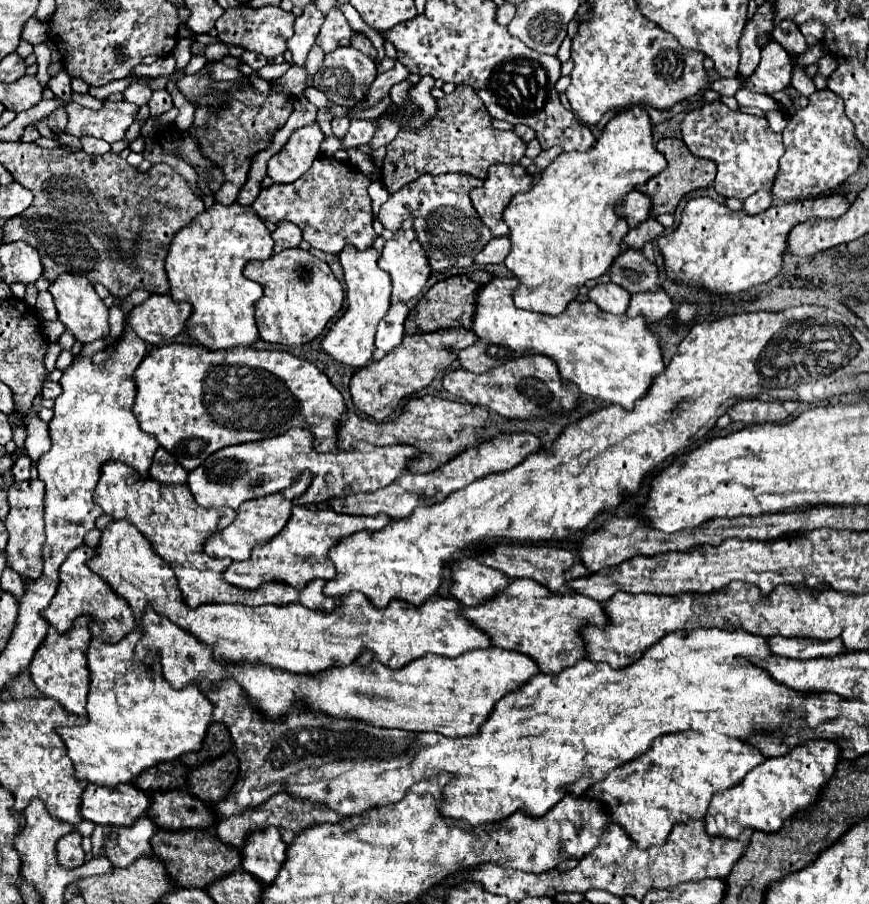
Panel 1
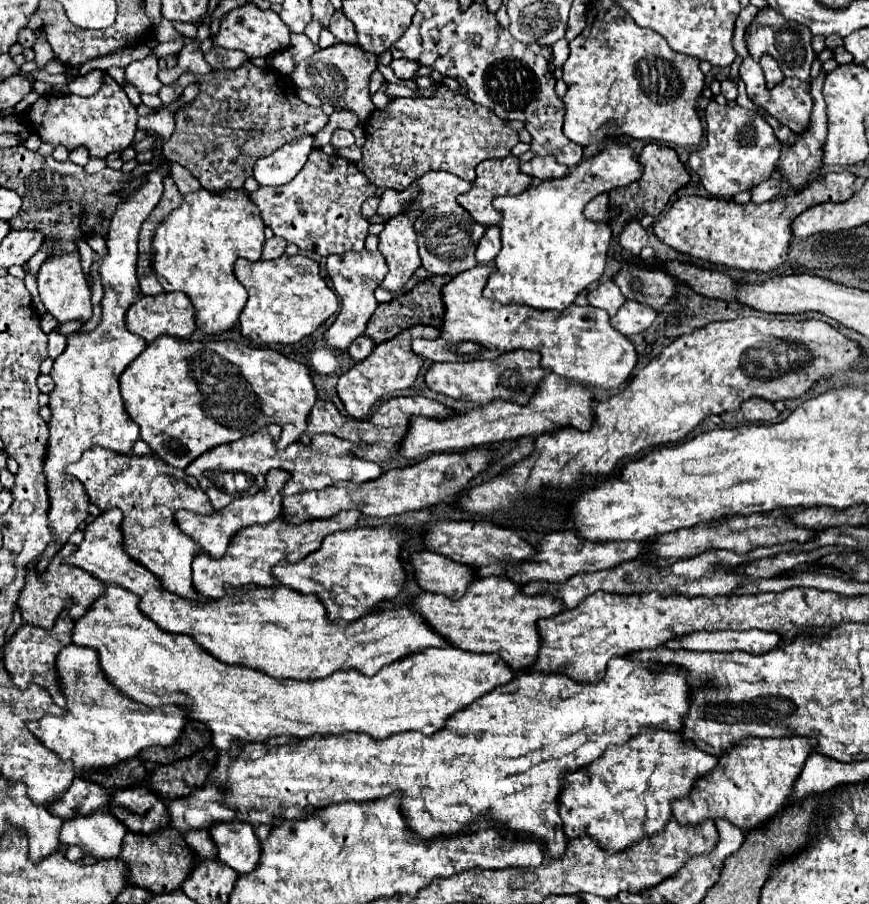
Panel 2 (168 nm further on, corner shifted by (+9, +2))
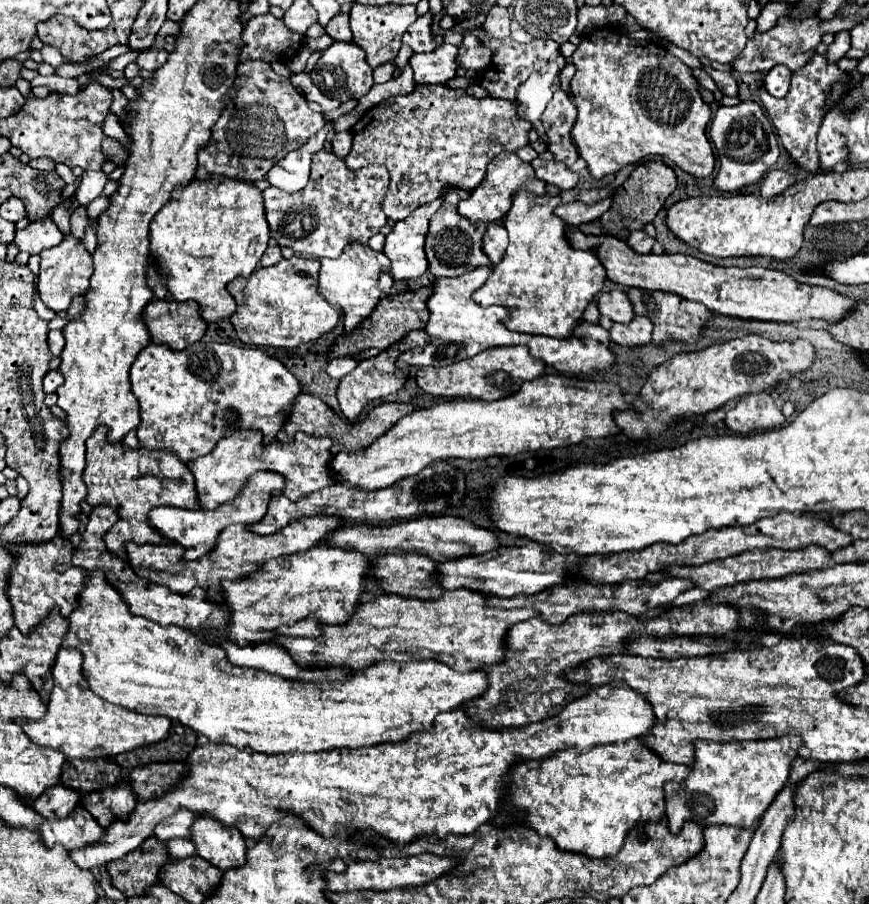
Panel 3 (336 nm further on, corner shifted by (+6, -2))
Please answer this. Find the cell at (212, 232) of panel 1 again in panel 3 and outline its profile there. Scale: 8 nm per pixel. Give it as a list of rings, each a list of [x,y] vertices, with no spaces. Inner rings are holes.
[[[211,177],[209,181],[197,181],[193,179],[191,183],[187,183],[185,187],[173,191],[173,197],[171,201],[153,217],[151,221],[151,257],[157,261],[159,265],[159,271],[163,273],[163,283],[167,287],[167,291],[171,293],[173,299],[177,301],[187,301],[187,299],[193,299],[199,303],[199,313],[201,317],[205,319],[205,323],[217,323],[217,321],[223,321],[227,317],[231,317],[235,313],[235,299],[231,297],[231,293],[227,291],[227,283],[233,281],[235,277],[249,277],[255,269],[257,269],[257,263],[259,259],[263,257],[265,249],[267,249],[267,241],[269,241],[269,225],[265,221],[265,207],[263,207],[263,197],[261,197],[261,191],[255,189],[253,183],[245,183],[245,181],[239,181],[239,179],[229,179],[229,177]]]

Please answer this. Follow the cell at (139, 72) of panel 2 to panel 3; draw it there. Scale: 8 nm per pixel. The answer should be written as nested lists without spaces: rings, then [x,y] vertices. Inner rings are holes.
[[[147,49],[143,55],[139,55],[137,57],[137,65],[141,67],[141,69],[145,69],[145,71],[155,71],[155,69],[159,69],[165,61],[167,61],[167,51],[165,49],[161,49],[161,51],[157,51],[157,49]]]

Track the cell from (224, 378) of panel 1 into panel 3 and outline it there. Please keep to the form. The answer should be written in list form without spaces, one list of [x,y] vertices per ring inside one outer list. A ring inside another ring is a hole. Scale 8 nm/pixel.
[[[197,341],[183,351],[173,351],[167,345],[149,343],[135,363],[131,365],[131,391],[141,405],[141,425],[137,437],[147,449],[167,449],[179,455],[183,463],[203,457],[215,449],[219,439],[229,437],[241,429],[265,431],[263,443],[277,441],[277,433],[283,429],[297,397],[303,393],[297,377],[269,353],[257,347],[237,347],[231,343],[203,343]]]

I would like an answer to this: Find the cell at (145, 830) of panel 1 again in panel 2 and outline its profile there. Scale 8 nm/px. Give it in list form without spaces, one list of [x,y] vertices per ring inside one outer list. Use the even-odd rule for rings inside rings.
[[[94,811],[90,815],[76,815],[64,821],[60,829],[60,843],[66,847],[76,845],[86,855],[94,855],[96,859],[116,859],[126,833],[128,829],[124,829],[124,825],[120,825],[120,821],[116,821],[116,817],[112,817],[108,811]]]

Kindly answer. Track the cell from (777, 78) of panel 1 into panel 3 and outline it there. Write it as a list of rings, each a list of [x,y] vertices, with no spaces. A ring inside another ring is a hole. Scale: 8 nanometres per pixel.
[[[775,65],[767,75],[765,75],[765,89],[773,97],[783,97],[789,91],[789,81],[791,81],[791,71],[785,65]]]

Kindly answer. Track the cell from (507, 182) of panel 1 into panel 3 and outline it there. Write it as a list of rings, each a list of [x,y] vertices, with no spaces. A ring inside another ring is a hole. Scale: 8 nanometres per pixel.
[[[499,153],[497,157],[493,157],[489,161],[487,175],[481,181],[481,185],[471,191],[469,199],[459,201],[457,209],[471,223],[499,223],[499,221],[503,221],[507,211],[511,209],[511,197],[517,191],[531,191],[535,195],[543,195],[545,193],[545,183],[535,177],[531,163],[521,161],[515,153]]]

